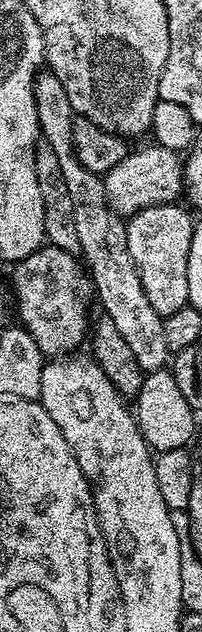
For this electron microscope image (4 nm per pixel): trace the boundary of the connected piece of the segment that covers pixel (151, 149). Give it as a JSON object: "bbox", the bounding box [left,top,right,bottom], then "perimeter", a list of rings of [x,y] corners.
{"bbox":[103,145,184,217],"perimeter":[[[149,145],[141,151],[129,150],[128,155],[103,176],[103,181],[112,210],[121,217],[131,217],[147,207],[176,203],[184,189],[184,168],[177,152]]]}

